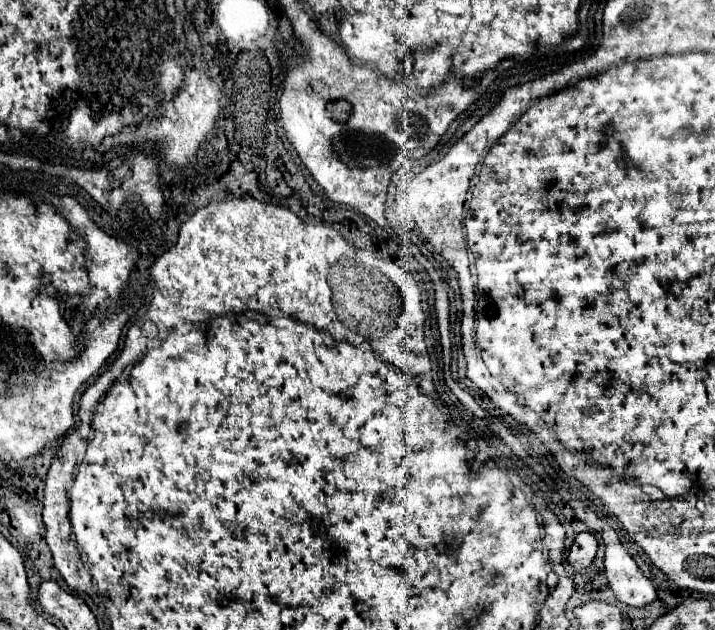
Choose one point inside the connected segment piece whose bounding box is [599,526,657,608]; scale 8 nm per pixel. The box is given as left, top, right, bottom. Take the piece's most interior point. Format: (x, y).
(631, 586)

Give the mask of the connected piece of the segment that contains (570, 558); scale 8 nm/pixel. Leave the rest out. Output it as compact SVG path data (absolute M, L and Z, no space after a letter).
M591 532L575 534L575 540L567 552L567 562L577 568L587 568L597 554L597 538Z

